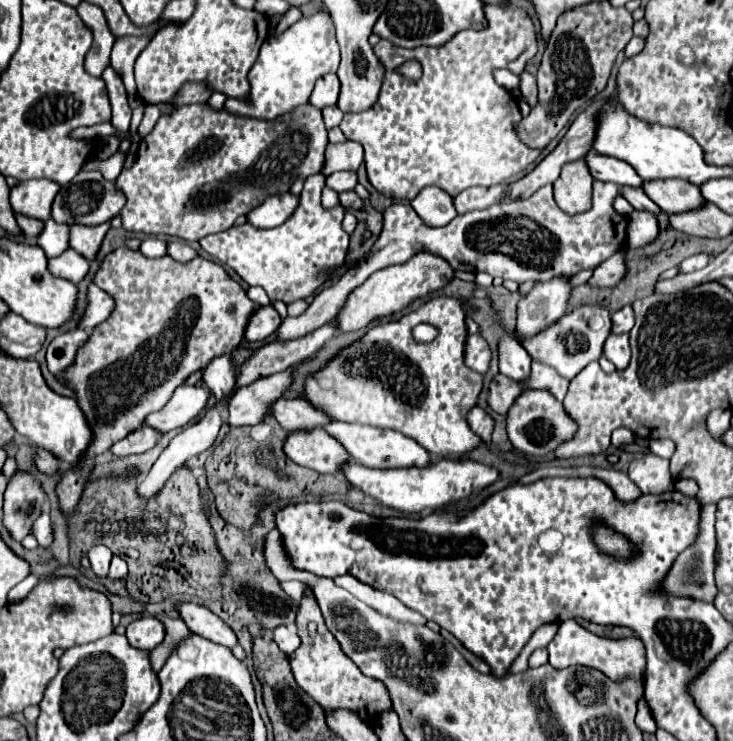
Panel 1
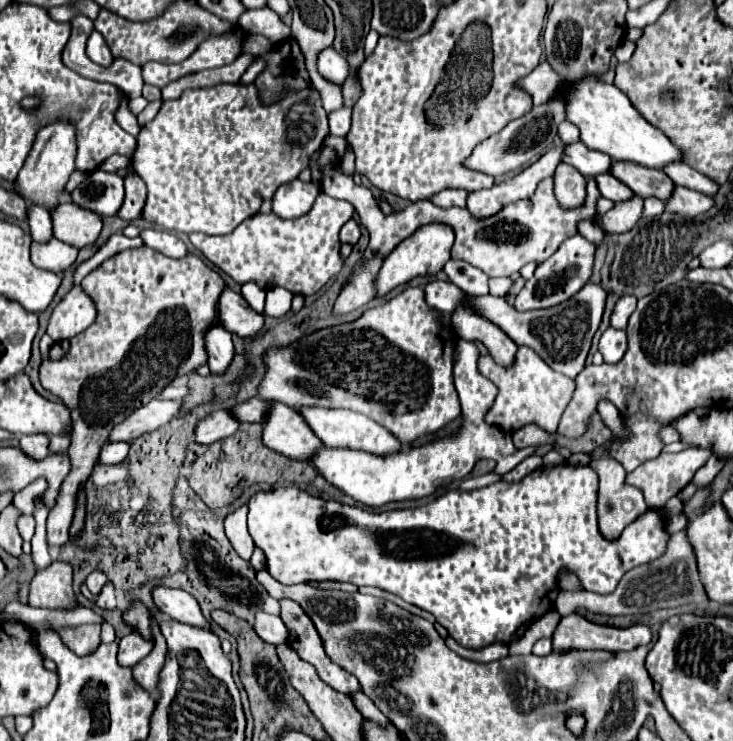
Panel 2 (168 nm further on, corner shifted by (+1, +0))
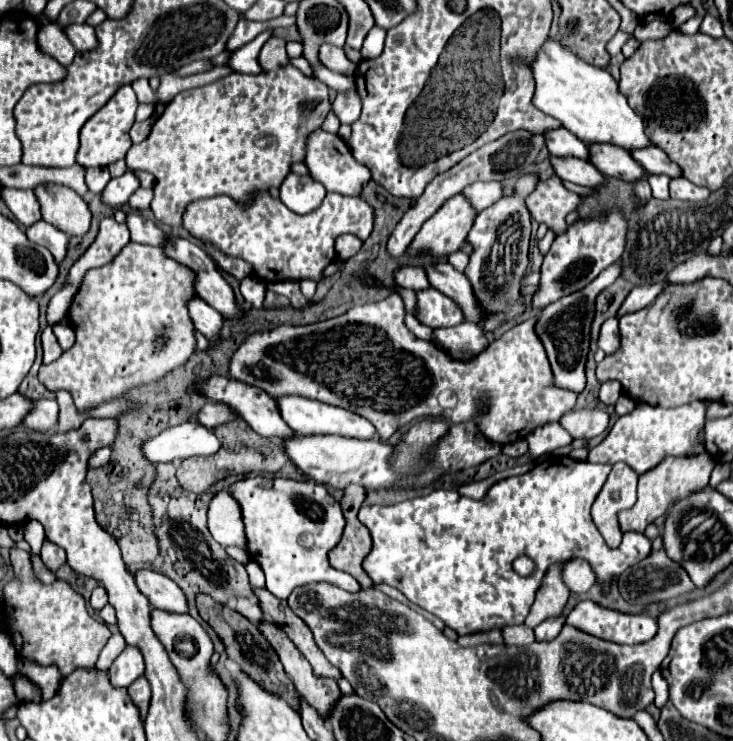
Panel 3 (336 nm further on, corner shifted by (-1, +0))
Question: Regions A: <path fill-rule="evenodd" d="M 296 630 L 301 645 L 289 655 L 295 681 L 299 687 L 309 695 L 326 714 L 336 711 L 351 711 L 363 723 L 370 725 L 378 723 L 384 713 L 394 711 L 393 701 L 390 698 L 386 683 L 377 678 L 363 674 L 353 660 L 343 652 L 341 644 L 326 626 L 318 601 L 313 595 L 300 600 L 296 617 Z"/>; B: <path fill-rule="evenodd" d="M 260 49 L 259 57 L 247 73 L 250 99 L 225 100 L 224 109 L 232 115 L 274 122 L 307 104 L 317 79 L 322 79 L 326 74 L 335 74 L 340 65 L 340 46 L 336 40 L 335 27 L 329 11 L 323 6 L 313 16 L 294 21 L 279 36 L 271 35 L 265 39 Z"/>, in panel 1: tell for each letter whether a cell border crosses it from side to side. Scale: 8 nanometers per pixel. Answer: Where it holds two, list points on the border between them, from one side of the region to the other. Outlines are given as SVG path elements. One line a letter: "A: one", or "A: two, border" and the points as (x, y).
A: one
B: one

